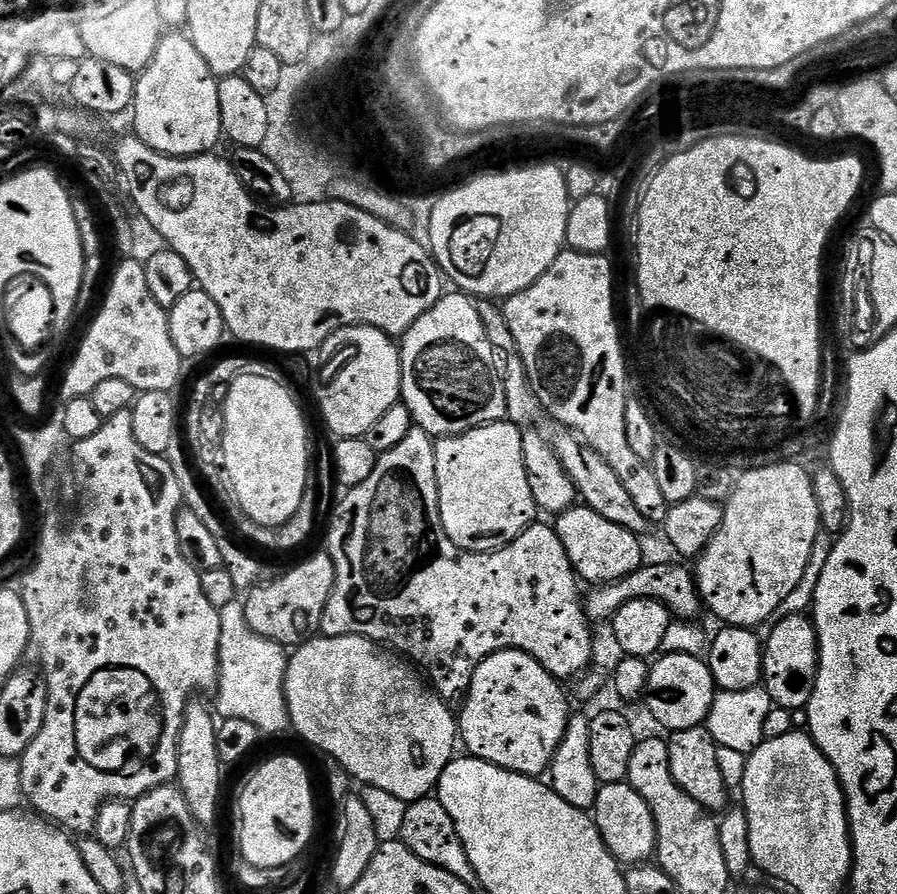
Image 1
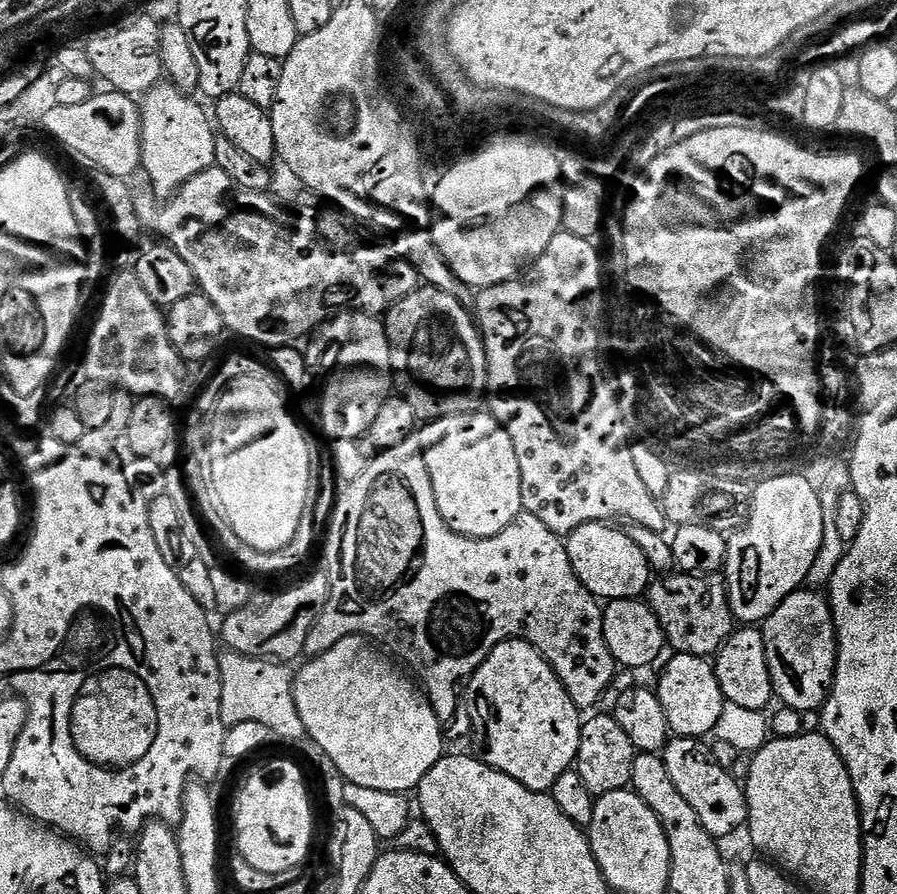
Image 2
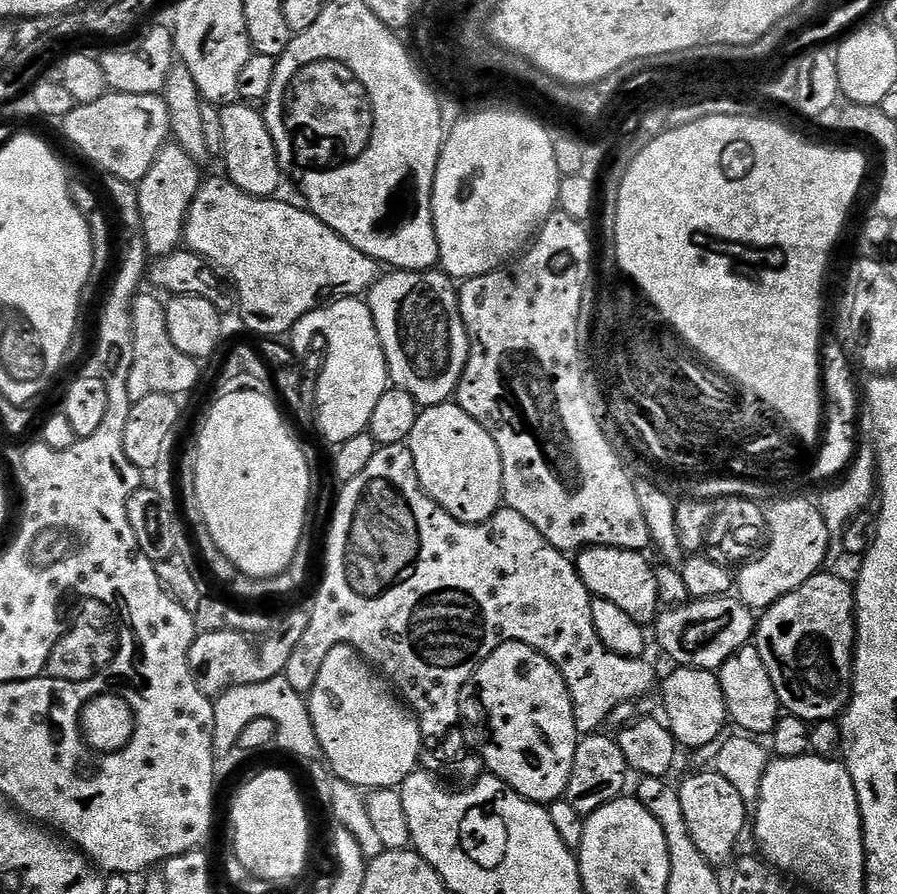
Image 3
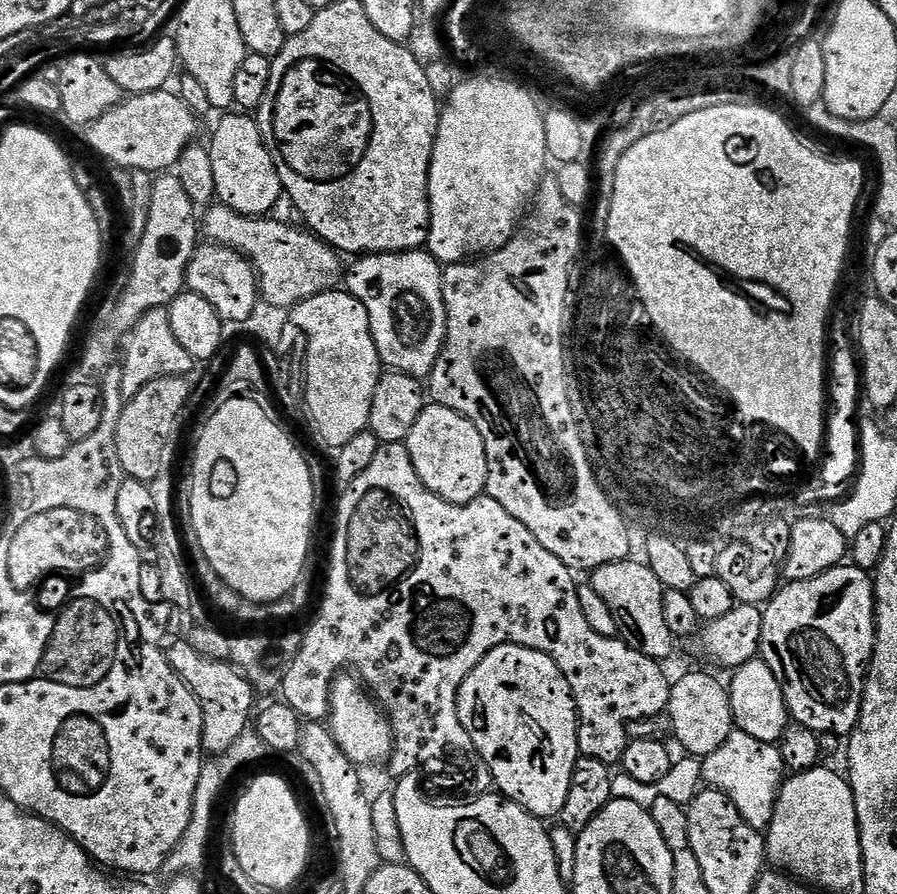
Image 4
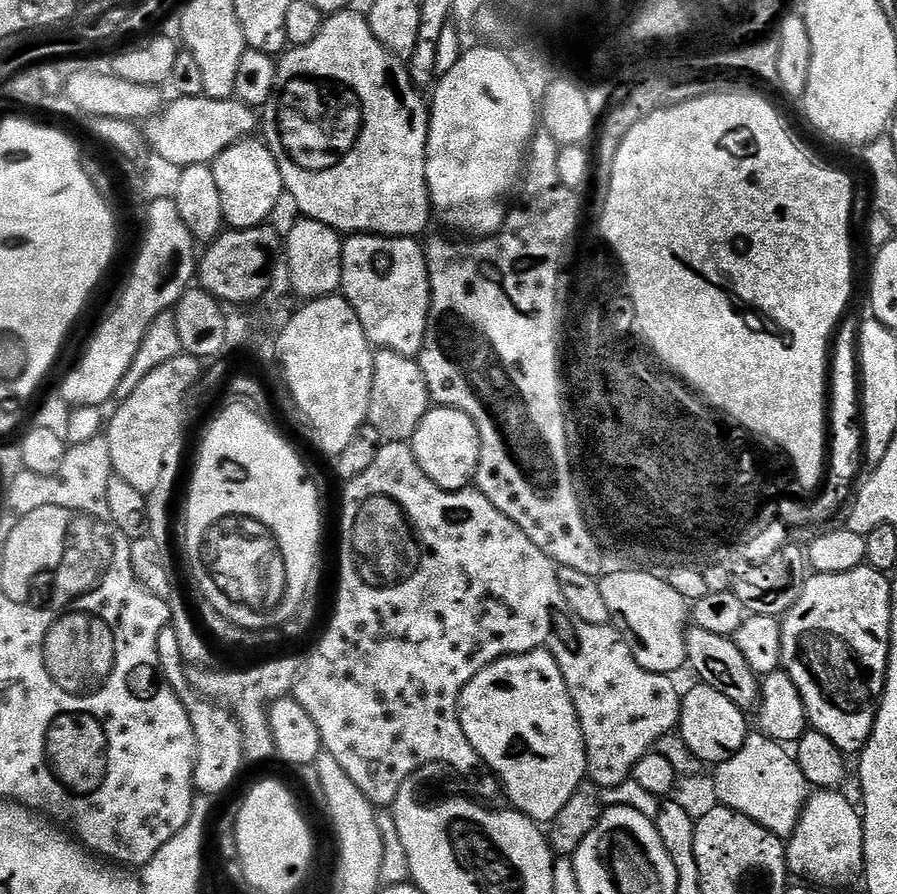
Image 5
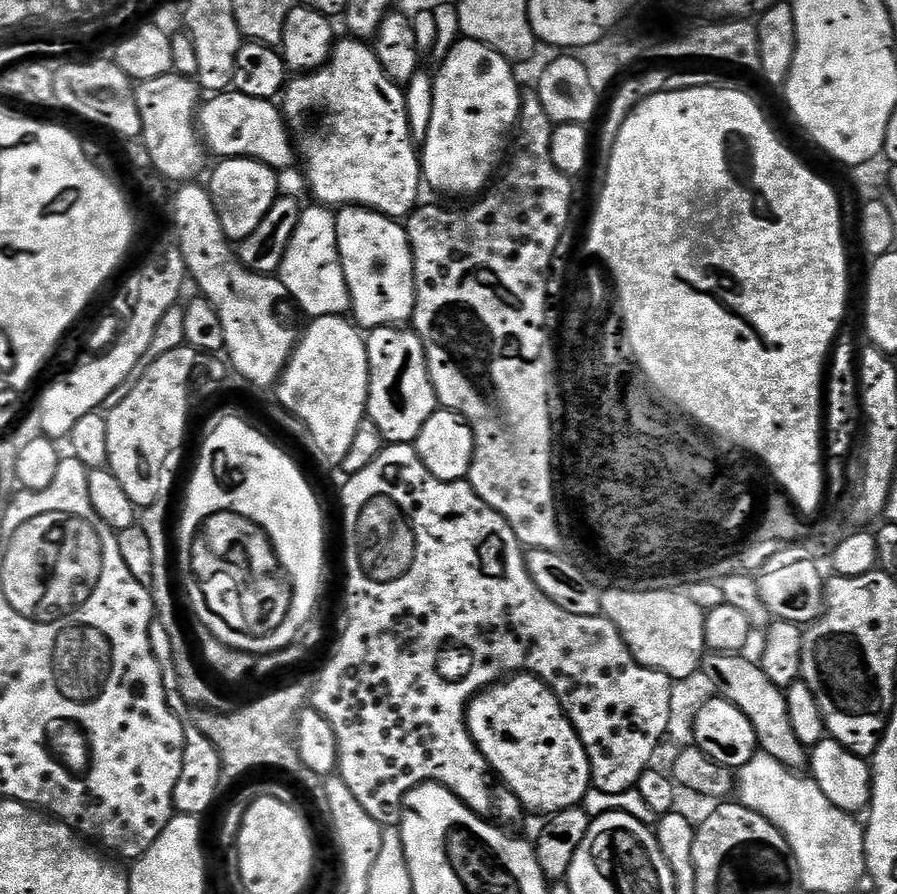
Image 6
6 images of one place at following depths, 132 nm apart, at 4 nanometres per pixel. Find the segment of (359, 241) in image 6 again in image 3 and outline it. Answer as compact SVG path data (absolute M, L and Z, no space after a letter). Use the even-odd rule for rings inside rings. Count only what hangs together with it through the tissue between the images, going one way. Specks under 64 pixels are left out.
M388 270L377 279L366 293L366 303L372 311L374 326L386 354L388 375L397 388L406 390L424 408L435 404L449 403L456 395L456 388L468 368L468 355L472 341L460 313L460 298L457 285L451 276L440 270L426 272L402 272Z

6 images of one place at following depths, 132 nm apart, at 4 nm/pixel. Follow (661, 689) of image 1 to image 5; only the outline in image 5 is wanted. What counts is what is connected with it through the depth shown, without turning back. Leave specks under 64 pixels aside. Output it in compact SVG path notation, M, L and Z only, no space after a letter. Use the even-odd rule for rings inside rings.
M699 683L691 688L680 702L679 736L685 740L685 746L705 765L715 766L729 760L734 753L742 750L750 734L745 709L739 708L726 694L710 686Z

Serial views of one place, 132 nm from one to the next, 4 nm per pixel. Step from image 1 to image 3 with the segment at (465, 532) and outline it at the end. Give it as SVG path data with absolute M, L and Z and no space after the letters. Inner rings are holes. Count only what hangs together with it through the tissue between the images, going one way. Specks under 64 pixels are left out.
M449 402L446 404L435 404L432 408L424 408L418 418L418 422L414 422L414 430L409 434L406 443L410 454L414 454L414 466L420 479L420 485L424 488L424 493L438 506L442 506L442 510L446 510L451 516L458 518L458 522L463 524L481 524L491 518L494 513L500 511L504 498L504 466L500 448L494 442L492 435L477 420L472 418L470 414L466 414L466 410L462 410L459 404Z

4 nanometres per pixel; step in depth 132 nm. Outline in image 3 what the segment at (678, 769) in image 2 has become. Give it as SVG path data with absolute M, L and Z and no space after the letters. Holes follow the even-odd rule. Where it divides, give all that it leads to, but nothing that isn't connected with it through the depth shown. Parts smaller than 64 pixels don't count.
M696 770L693 776L679 781L678 791L682 798L682 810L690 826L694 842L704 851L708 861L714 866L721 866L728 859L733 859L732 851L736 848L736 839L744 832L744 823L749 823L750 806L738 794L738 789L727 778L715 770Z

